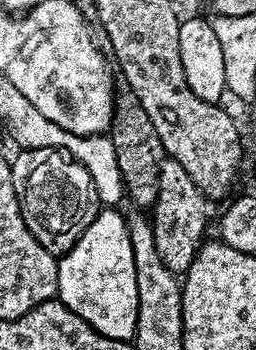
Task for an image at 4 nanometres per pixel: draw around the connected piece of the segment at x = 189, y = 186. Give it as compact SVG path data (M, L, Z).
M166 157L160 164L160 180L158 181L158 195L152 207L152 221L156 236L156 252L164 262L168 272L182 276L192 264L198 254L206 234L206 206L208 199L196 188L192 176L184 172L181 164L176 164L172 157Z

